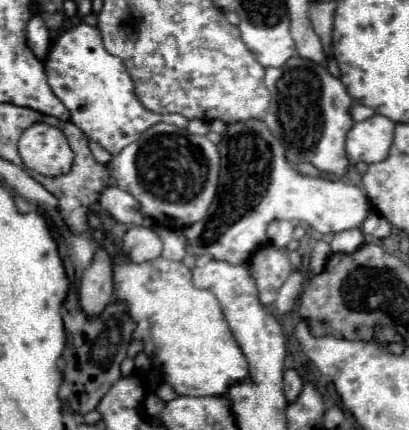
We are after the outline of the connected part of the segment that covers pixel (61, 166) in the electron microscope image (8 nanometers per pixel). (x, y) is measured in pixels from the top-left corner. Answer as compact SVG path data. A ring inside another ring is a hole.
M33 123L19 139L19 155L39 175L61 175L71 169L73 151L65 135L47 123Z

